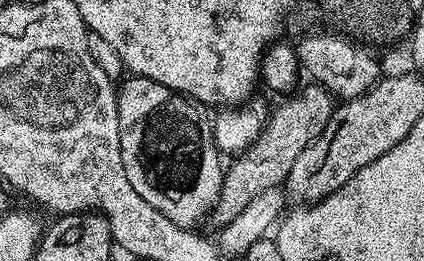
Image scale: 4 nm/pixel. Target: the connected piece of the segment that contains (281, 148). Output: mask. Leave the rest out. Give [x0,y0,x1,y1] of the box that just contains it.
[213,85,337,227]

